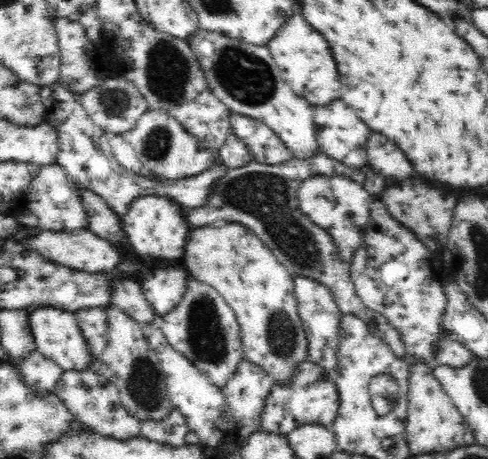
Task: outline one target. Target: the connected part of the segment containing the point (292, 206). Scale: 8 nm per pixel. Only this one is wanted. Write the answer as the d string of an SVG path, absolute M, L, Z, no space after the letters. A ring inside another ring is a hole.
M317 152L305 159L294 159L278 164L264 164L255 160L238 168L227 168L218 180L210 186L206 202L196 208L182 207L186 220L192 226L206 226L218 220L243 224L258 238L262 238L274 253L274 256L293 274L309 278L330 290L334 301L343 315L354 315L361 318L374 335L381 338L399 359L408 356L400 333L380 314L370 312L358 296L350 270L350 263L338 258L338 249L326 230L316 226L299 207L298 189L302 181L318 176L344 176L362 185L370 195L380 194L386 184L386 178L366 164L360 170L346 168L344 163Z

